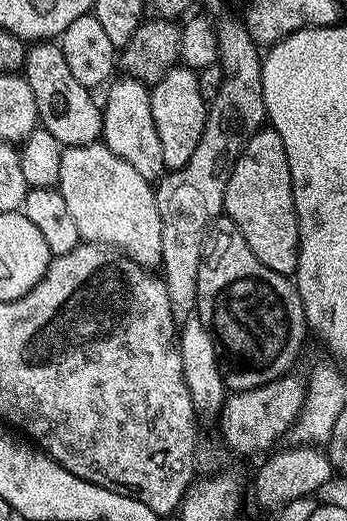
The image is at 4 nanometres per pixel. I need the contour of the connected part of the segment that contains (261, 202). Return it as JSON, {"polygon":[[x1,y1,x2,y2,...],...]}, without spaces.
{"polygon":[[266,126,246,143,230,170,222,203,225,215,244,234,244,242,268,266,293,277,298,271,298,215,294,209,294,187,280,134]]}

